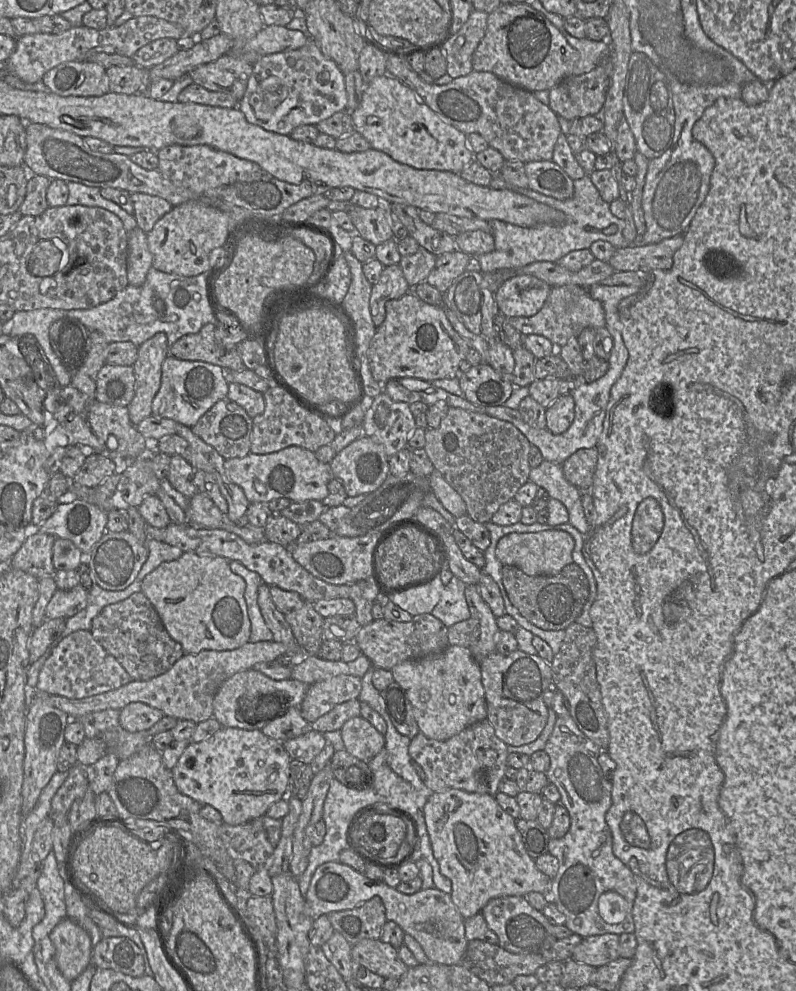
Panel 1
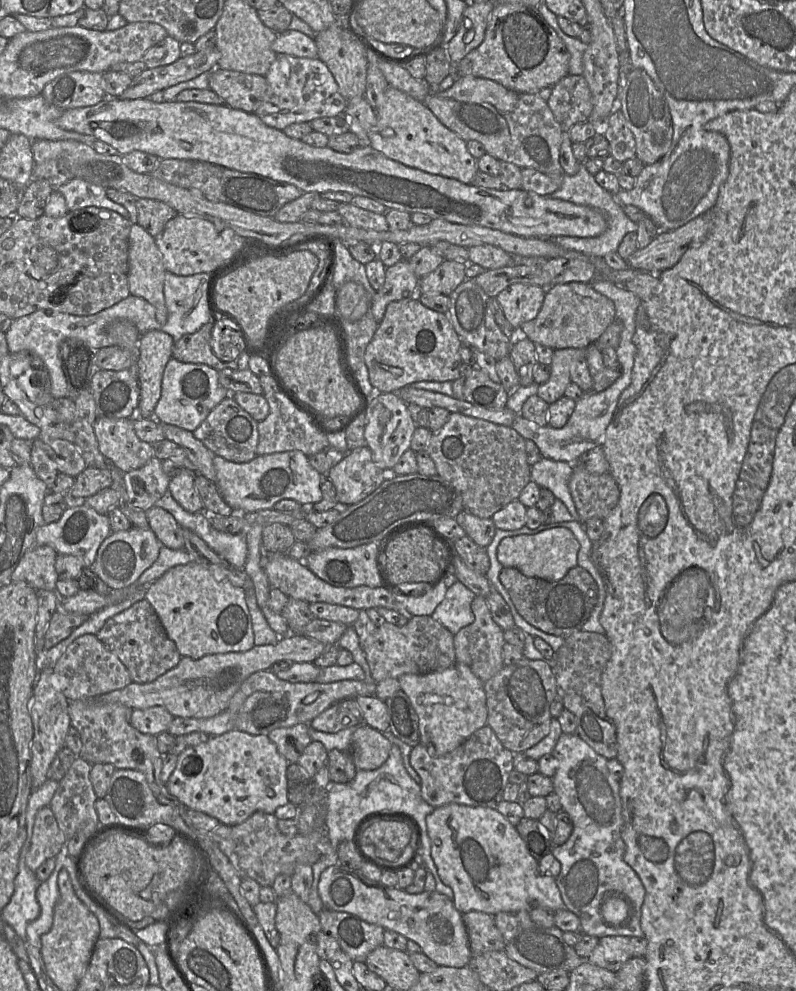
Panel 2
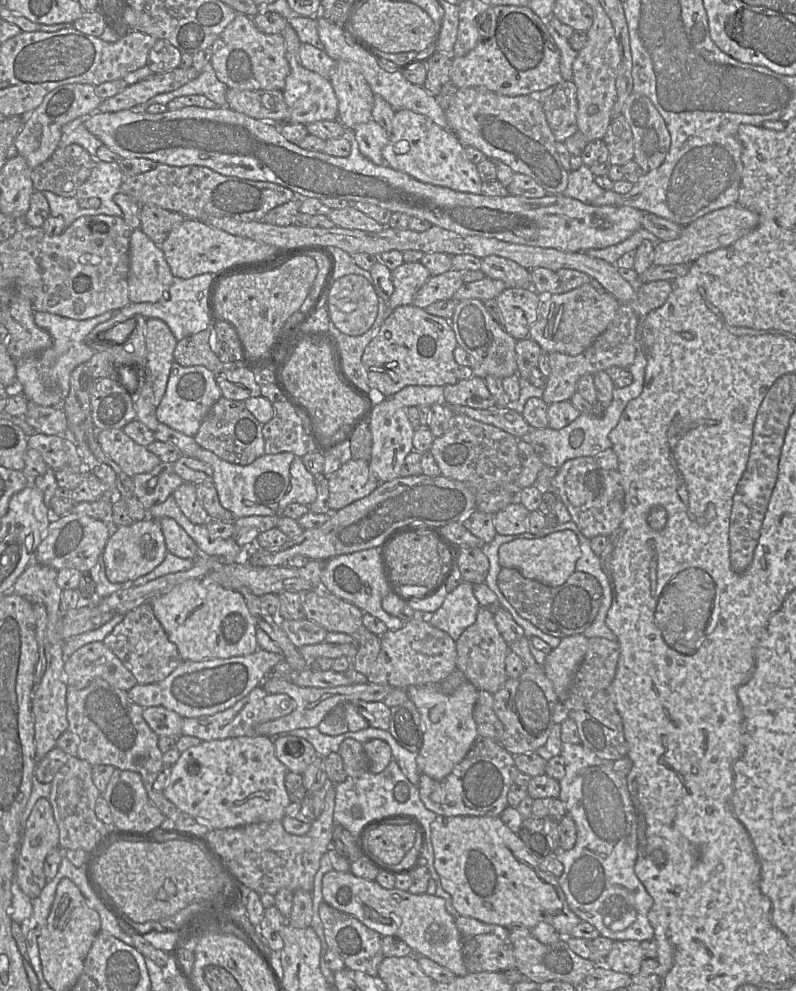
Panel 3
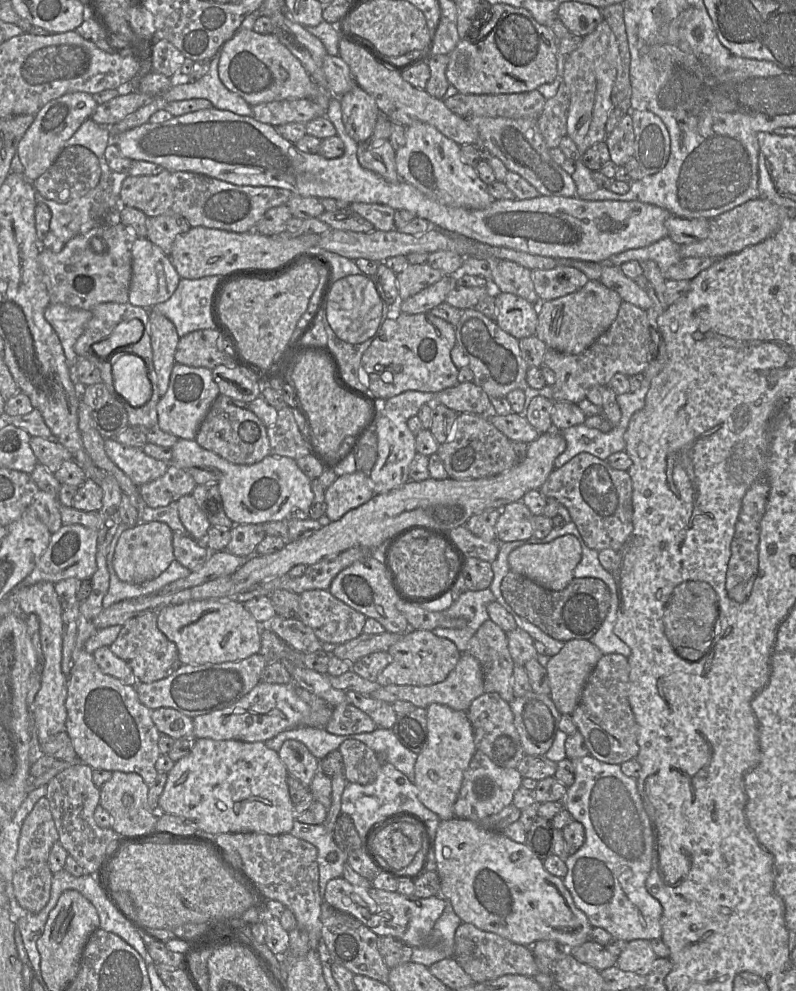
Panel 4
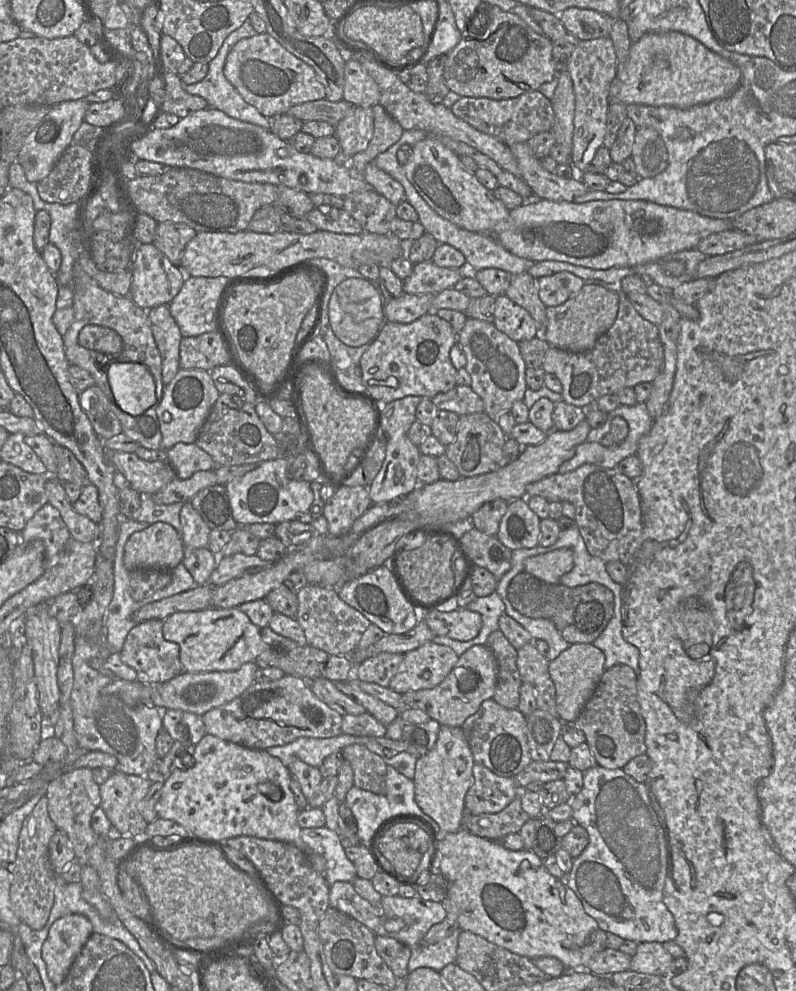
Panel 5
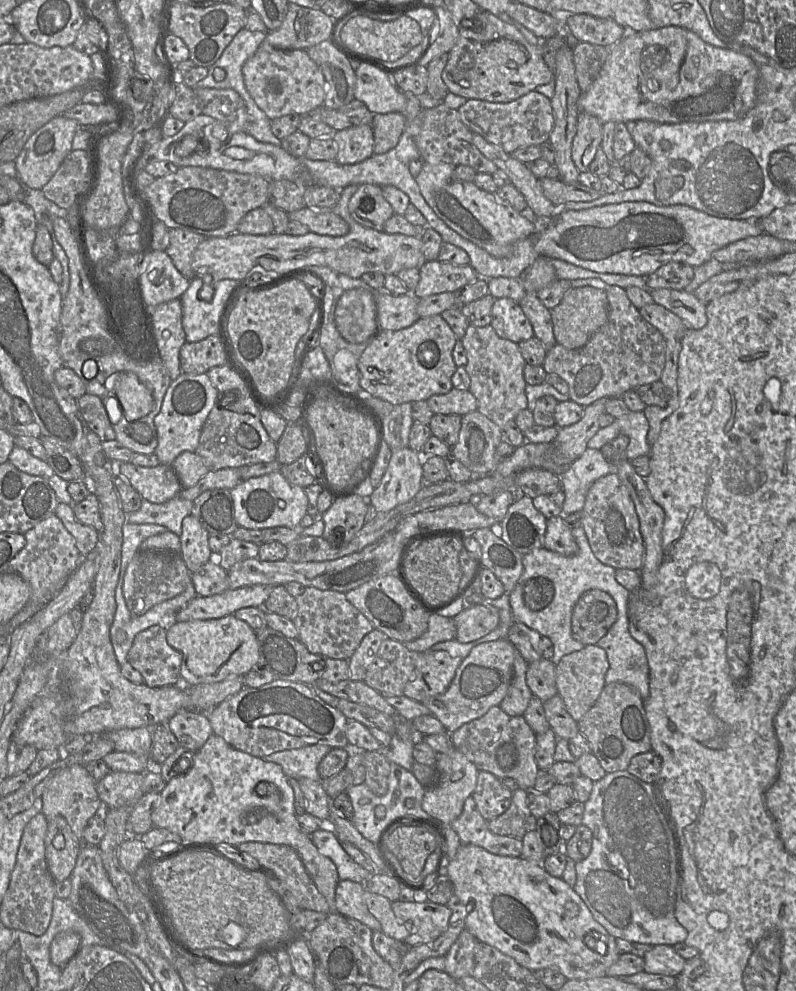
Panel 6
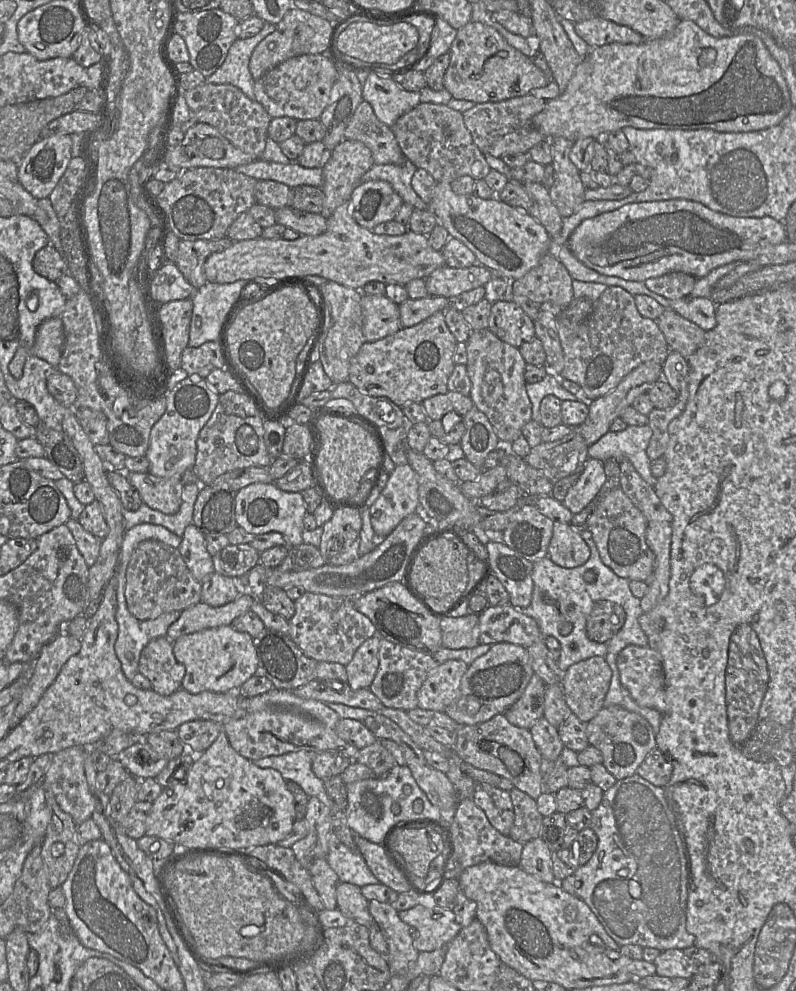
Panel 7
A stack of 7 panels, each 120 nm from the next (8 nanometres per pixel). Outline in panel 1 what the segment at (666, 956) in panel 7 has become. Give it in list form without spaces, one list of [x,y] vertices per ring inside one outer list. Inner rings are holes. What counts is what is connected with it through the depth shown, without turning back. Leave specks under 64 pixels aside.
[[[602,934],[588,936],[575,947],[572,959],[594,967],[603,966],[618,959],[619,935]]]

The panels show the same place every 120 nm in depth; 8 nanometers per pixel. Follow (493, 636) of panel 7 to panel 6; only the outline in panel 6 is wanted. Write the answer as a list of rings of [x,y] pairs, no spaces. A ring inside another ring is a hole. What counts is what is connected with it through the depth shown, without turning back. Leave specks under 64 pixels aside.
[[[475,605],[465,608],[453,621],[457,629],[456,640],[470,643],[489,634],[499,624],[499,611],[491,605]]]

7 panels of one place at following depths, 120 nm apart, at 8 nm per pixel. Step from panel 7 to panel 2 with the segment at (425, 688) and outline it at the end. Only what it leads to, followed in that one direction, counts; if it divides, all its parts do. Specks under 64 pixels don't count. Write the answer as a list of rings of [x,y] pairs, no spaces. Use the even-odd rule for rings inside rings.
[[[412,616],[406,625],[385,622],[376,628],[363,646],[374,682],[386,678],[398,679],[404,674],[428,674],[455,664],[454,635],[431,616]]]

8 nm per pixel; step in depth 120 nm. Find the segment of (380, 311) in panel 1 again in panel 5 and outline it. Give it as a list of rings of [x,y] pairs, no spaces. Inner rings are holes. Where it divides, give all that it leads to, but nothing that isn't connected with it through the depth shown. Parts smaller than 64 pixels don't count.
[[[432,261],[414,264],[411,275],[403,280],[403,293],[436,295],[453,288],[463,275],[464,270],[439,267]]]

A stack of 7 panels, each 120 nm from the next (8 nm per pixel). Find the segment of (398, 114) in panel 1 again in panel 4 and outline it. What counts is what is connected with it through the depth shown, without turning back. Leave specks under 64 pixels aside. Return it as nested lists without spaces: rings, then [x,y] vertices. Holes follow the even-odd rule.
[[[415,122],[405,128],[405,138],[405,145],[395,151],[396,170],[405,182],[434,201],[450,207],[480,210],[495,201],[476,169],[463,161],[461,146],[435,127]]]

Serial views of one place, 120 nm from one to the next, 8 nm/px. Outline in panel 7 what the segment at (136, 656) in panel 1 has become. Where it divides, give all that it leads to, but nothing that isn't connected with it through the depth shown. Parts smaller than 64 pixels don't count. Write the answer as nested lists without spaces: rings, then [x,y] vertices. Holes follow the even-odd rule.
[[[165,636],[151,640],[143,648],[138,672],[151,682],[153,691],[170,695],[182,688],[185,666],[176,660],[172,641]]]

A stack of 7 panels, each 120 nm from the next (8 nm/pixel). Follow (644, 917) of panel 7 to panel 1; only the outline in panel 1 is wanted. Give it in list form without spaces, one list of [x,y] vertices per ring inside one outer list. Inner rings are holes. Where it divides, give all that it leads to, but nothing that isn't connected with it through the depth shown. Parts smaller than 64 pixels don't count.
[[[571,716],[557,718],[544,751],[550,757],[550,766],[545,774],[559,790],[560,804],[570,816],[570,828],[566,835],[550,838],[548,843],[548,853],[559,862],[558,873],[551,882],[549,901],[565,915],[565,926],[582,938],[608,933],[634,933],[632,910],[637,884],[630,868],[612,850],[612,833],[605,820],[612,804],[612,782],[604,776],[598,763],[598,756],[603,751],[578,729]],[[608,891],[617,892],[627,901],[626,918],[619,924],[609,924],[599,914],[599,898]]]

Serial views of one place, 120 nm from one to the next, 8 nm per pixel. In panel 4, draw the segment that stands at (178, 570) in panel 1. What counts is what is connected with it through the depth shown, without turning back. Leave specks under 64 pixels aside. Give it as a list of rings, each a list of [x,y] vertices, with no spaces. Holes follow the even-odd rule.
[[[197,600],[165,607],[157,613],[157,625],[176,645],[182,664],[240,661],[259,653],[261,647],[261,625],[237,600]]]

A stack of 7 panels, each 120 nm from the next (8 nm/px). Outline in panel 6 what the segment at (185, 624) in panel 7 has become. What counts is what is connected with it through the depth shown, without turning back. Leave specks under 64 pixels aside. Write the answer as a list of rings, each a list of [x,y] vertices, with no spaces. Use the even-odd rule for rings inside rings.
[[[254,585],[228,589],[212,596],[196,596],[175,616],[176,622],[219,619],[247,607],[263,607],[274,586]]]

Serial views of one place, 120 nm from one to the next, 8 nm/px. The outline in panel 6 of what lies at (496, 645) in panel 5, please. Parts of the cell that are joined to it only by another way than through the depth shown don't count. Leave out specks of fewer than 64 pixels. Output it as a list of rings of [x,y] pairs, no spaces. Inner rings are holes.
[[[516,649],[513,678],[506,696],[499,704],[500,709],[509,716],[523,716],[533,697],[526,682],[528,664]]]

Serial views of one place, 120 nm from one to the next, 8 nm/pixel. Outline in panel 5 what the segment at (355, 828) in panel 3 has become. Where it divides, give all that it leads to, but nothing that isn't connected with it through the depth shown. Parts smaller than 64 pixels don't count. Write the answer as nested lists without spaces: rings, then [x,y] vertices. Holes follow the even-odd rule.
[[[387,765],[386,770],[386,795],[378,795],[356,786],[351,787],[347,792],[345,804],[350,808],[357,822],[357,832],[360,843],[370,850],[372,841],[378,828],[390,818],[399,814],[415,814],[426,820],[435,830],[437,837],[442,835],[441,829],[437,822],[429,815],[424,813],[415,801],[414,781],[401,774],[394,767]]]

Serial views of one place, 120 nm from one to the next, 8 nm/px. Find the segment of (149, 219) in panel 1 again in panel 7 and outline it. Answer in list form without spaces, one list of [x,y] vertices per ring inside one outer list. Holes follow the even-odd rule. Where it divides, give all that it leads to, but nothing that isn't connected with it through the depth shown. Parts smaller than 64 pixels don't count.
[[[228,237],[217,240],[180,240],[175,265],[187,282],[195,289],[203,286],[207,279],[204,274],[204,263],[213,253],[222,252],[234,242]]]

